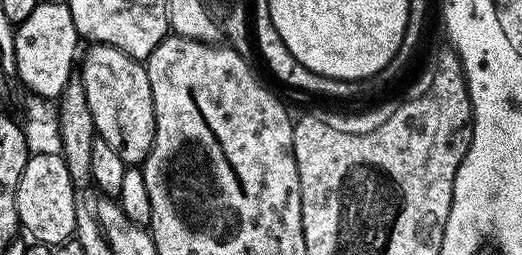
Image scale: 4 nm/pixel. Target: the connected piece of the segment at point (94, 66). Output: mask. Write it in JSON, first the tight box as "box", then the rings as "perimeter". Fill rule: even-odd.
{"box":[78,43,154,166],"perimeter":[[[93,43],[92,48],[83,56],[78,64],[78,78],[84,86],[86,100],[90,112],[96,123],[96,135],[111,146],[122,158],[122,162],[129,166],[143,165],[145,158],[150,154],[150,146],[154,146],[154,94],[150,94],[150,78],[148,69],[141,61],[135,60],[130,54],[118,50],[109,44]]]}

